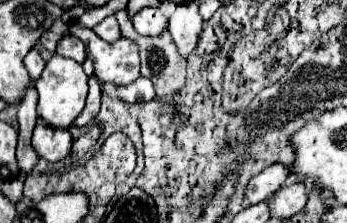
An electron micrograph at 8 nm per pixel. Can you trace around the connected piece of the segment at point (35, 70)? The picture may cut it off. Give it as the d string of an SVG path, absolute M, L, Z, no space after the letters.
M35 47L31 53L27 53L27 57L25 57L25 67L27 67L29 77L31 77L33 81L43 73L43 69L45 69L45 61L41 59L37 47Z

